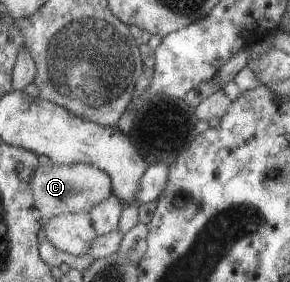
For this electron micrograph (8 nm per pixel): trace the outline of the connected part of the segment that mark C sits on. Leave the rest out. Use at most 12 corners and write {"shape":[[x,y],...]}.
{"shape":[[81,163],[30,176],[43,220],[88,213],[112,193],[105,171]]}

